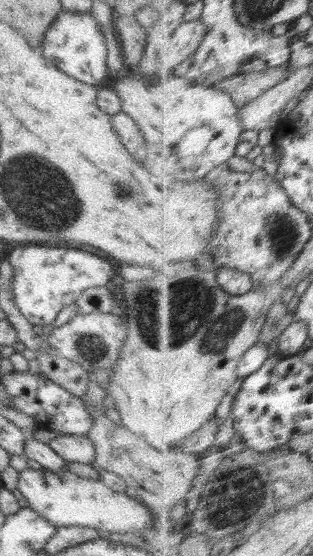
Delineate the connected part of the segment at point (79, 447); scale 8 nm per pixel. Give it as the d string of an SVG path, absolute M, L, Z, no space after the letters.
M58 435L48 445L69 462L91 464L96 458L96 446L87 435Z

